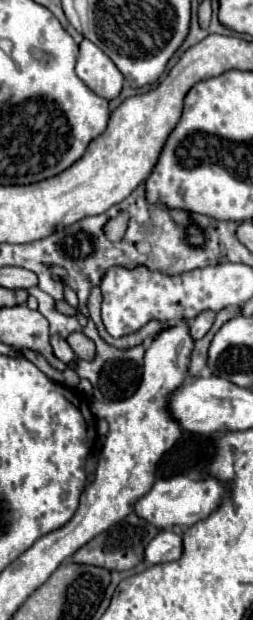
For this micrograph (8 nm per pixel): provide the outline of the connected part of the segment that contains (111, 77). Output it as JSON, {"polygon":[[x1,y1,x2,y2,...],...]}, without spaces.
{"polygon":[[87,38,79,44,79,48,81,54,75,66,77,76,105,100,117,98,123,88,123,74,113,64,113,60]]}

